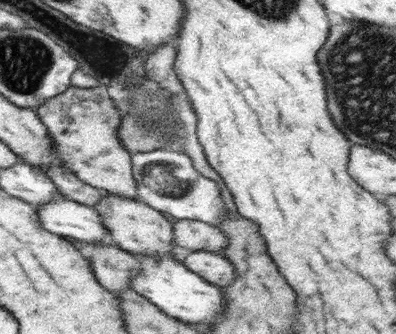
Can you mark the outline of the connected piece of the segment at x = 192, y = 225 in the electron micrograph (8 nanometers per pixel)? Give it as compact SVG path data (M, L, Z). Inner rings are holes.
M176 220L173 224L173 235L176 246L184 246L192 251L222 254L228 244L222 229L199 220Z

